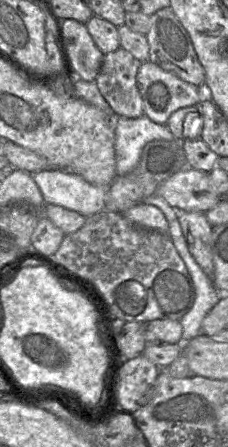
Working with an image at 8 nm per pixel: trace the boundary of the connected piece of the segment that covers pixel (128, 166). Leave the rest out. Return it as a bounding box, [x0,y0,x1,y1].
[114,114,176,176]

